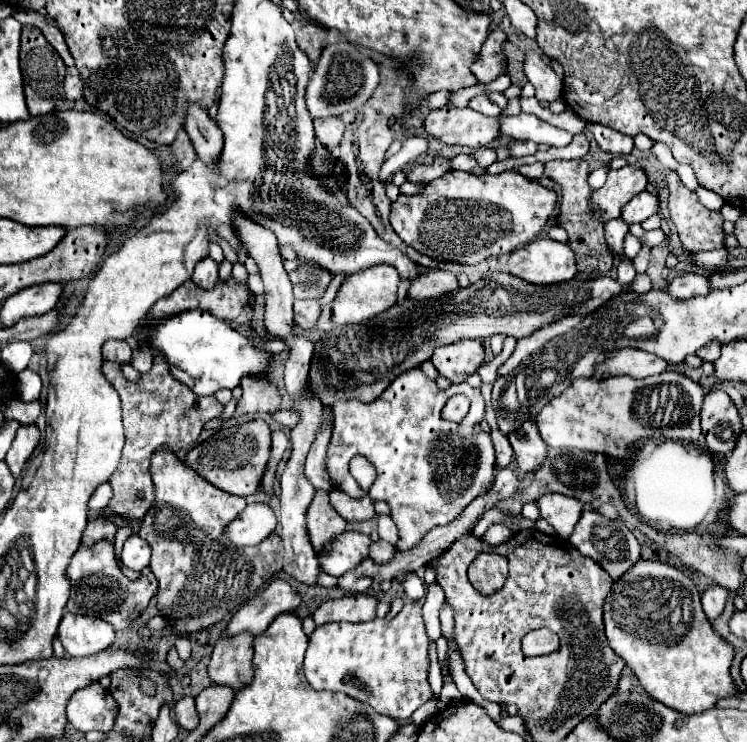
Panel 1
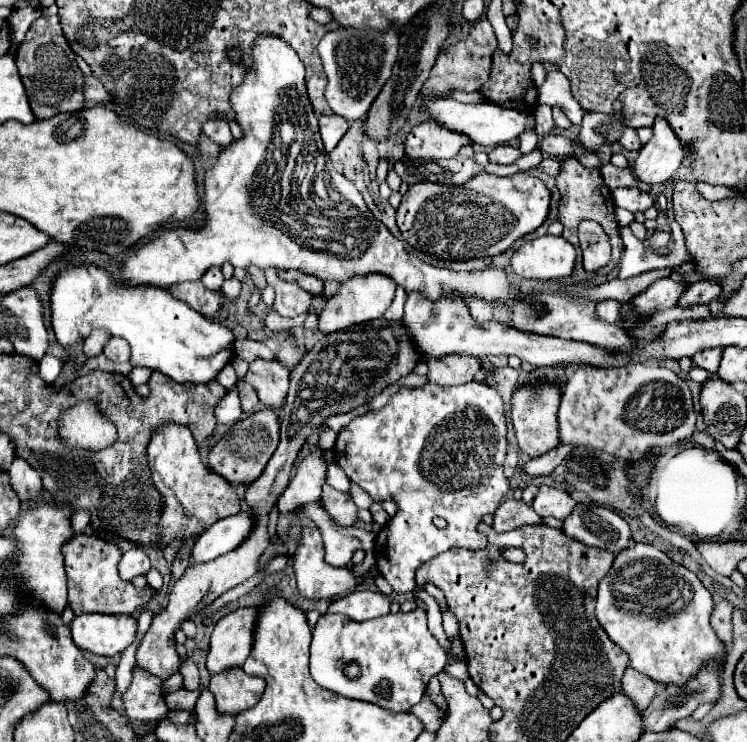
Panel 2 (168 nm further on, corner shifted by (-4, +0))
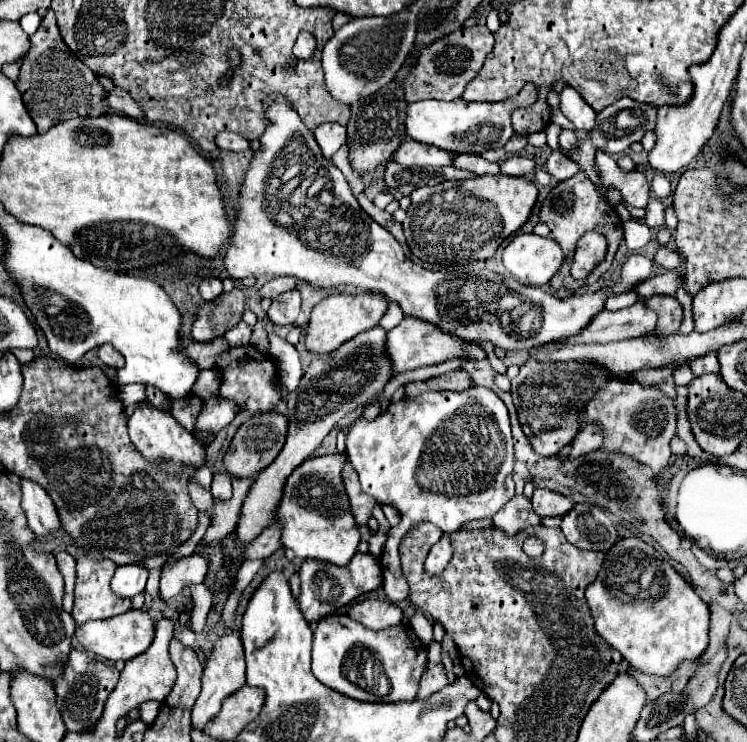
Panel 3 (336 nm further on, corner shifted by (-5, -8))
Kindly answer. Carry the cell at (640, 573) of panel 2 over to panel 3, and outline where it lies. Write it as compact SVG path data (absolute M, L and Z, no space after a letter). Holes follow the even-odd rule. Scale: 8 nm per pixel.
M628 536L620 538L608 552L598 572L596 580L586 588L586 602L594 618L596 632L616 646L616 650L628 660L630 666L638 668L644 674L668 676L678 664L686 658L694 660L702 656L708 646L708 626L710 626L710 610L708 604L700 600L694 588L670 566L670 562L656 552L652 546L642 542L640 538Z

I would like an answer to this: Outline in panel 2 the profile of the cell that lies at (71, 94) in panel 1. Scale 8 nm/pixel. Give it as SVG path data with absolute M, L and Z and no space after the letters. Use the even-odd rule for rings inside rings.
M93 76L83 78L83 94L85 94L85 100L95 102L95 104L103 104L103 102L111 100L109 94L105 92L105 88L101 86L101 82L97 82L97 78L93 78Z

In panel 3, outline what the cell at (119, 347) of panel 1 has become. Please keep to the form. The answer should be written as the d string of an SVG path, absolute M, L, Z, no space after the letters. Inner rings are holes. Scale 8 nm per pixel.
M102 344L100 350L98 350L98 356L100 356L100 360L102 360L106 366L112 366L112 368L116 368L116 370L124 366L122 354L118 354L118 350L114 350L114 346L110 346L110 344Z

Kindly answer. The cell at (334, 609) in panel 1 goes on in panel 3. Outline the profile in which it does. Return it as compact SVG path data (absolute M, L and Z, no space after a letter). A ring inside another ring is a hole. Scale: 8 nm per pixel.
M364 600L350 608L348 616L366 628L384 630L402 624L402 610L390 600Z

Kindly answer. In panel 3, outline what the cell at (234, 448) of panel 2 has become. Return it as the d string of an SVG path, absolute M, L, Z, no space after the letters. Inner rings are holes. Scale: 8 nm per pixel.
M278 412L254 414L250 420L246 420L238 428L238 432L224 456L226 472L234 478L248 478L248 476L258 474L260 470L264 470L282 450L282 446L286 442L286 432L288 432L288 418L284 414L278 414Z

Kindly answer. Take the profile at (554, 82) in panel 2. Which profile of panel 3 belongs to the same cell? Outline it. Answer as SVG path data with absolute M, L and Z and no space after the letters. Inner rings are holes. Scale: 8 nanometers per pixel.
M566 86L560 92L560 110L580 132L590 132L596 126L594 108L586 104L586 100L572 86Z

